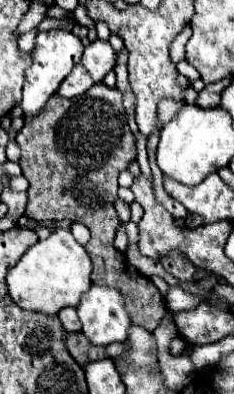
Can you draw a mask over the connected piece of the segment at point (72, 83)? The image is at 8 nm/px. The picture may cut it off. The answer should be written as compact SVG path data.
M76 64L72 74L58 88L58 94L66 96L66 98L82 96L84 92L88 92L92 88L92 84L94 84L94 80L90 80L90 74L86 72L86 68L82 68L82 64Z

